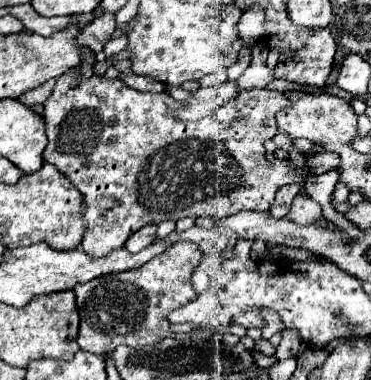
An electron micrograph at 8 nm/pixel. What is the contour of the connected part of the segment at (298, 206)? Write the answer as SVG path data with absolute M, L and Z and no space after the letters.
M297 195L285 219L295 219L295 223L319 223L321 227L333 227L333 223L325 221L321 215L321 205L311 197Z

